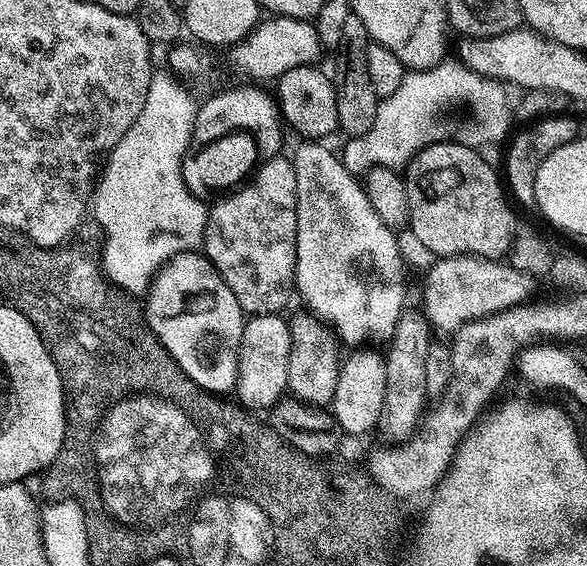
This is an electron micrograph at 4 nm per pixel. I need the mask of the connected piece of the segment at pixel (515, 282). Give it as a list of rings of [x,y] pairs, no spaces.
[[[448,255],[435,258],[425,272],[426,288],[422,291],[422,303],[431,328],[438,327],[457,332],[463,323],[471,319],[483,319],[509,307],[517,307],[533,300],[535,276],[497,259],[480,259],[476,255]]]

